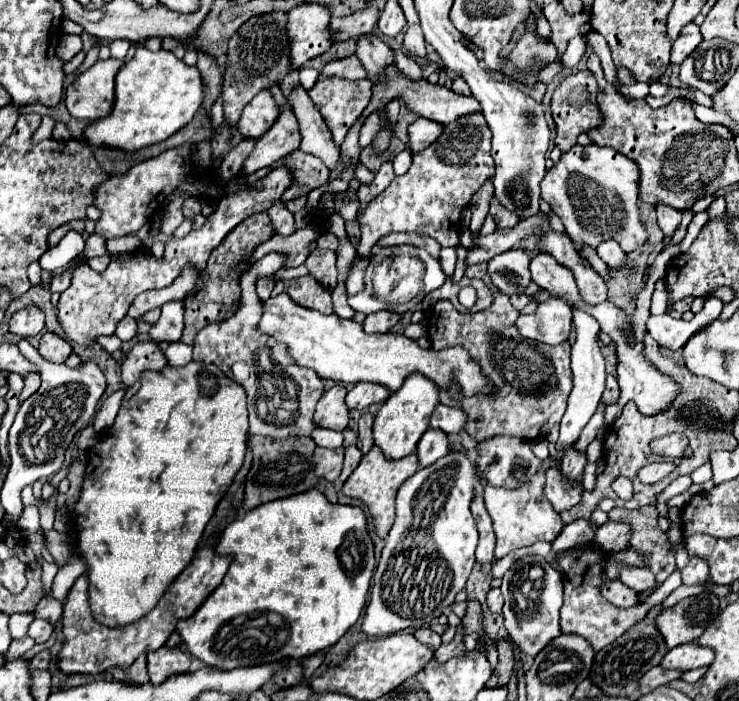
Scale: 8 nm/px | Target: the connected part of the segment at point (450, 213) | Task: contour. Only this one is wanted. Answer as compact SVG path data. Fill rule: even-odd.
M481 114L461 116L453 124L443 126L443 134L425 150L413 154L413 164L405 176L397 176L387 190L377 196L359 216L361 244L357 248L359 262L346 280L349 296L361 291L364 274L375 242L389 232L419 232L435 238L441 246L459 244L459 220L471 196L495 172L491 158L491 132Z

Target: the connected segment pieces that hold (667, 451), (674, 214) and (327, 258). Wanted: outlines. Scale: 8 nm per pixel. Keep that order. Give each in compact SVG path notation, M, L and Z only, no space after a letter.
M673 433L654 439L650 446L653 452L663 456L683 456L683 450L687 444L689 442L683 433Z
M657 204L657 224L663 230L663 234L667 238L671 238L681 224L681 212L677 212L675 208L669 208L665 204Z
M313 250L305 262L309 268L309 274L321 280L327 290L333 290L337 284L337 268L335 268L337 256L331 250Z

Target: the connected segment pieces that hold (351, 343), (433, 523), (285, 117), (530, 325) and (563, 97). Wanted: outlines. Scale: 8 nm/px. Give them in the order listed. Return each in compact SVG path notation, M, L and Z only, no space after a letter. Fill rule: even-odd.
M287 294L269 298L267 302L263 302L263 308L265 312L259 324L261 332L273 336L277 342L287 344L291 358L299 366L315 370L321 378L333 378L343 384L375 382L391 392L397 392L409 374L419 372L439 388L449 388L451 382L457 382L461 396L489 396L495 392L495 386L483 376L481 366L461 346L425 350L415 340L409 340L403 334L367 334L361 324L353 320L341 320L335 314L325 316L317 310L305 310Z
M449 452L435 464L417 470L397 494L397 516L385 540L379 564L373 574L373 584L369 590L369 602L363 616L363 632L369 636L385 636L405 628L423 628L429 626L443 610L453 604L453 598L459 590L465 588L465 582L475 564L475 546L477 546L477 526L471 516L469 504L473 498L477 474L475 462L469 460L463 452Z
M287 106L277 122L255 142L253 152L243 164L245 174L255 174L261 168L271 168L289 152L297 150L301 142L299 124L293 110Z
M549 298L541 302L533 314L521 314L515 320L515 326L521 336L555 346L567 340L571 330L571 314L565 302Z
M581 70L573 76L567 76L553 92L553 102L551 102L551 112L553 120L557 126L557 136L555 136L555 146L561 152L571 150L577 144L577 136L583 132L589 132L593 128L601 126L601 110L597 104L597 80L589 70Z

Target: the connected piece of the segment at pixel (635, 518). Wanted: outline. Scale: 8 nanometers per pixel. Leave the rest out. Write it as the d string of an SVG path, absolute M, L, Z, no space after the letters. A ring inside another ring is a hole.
M643 506L637 510L613 508L609 520L627 522L633 526L633 538L629 546L649 556L649 570L661 584L675 570L675 546L667 540L667 534L659 528L659 514L655 506Z

